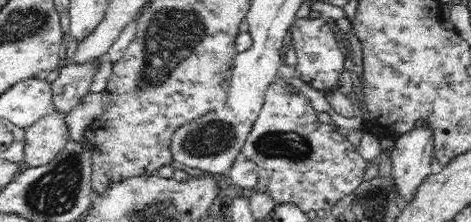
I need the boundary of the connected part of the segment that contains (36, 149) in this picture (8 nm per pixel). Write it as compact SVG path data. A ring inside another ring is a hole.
M55 109L25 128L22 163L26 167L35 168L48 164L66 147L70 137L64 117L64 112Z

